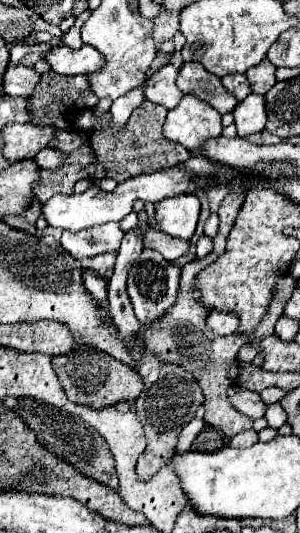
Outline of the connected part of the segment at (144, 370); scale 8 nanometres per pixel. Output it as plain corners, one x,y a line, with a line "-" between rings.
134,230
132,232
126,232
126,236
122,240
122,246
118,250
118,260
116,260
114,274
108,280
108,310
110,310
110,316
112,316
112,320
114,320
120,336
122,336
126,348
128,348
128,352
130,352
130,356
132,356
132,360
134,360
132,362
132,368
136,368
136,372
144,380
144,390
136,398
134,406
136,406
138,418
142,420
148,446
142,452
142,456
138,458
136,476
140,480
148,480
160,468
164,468
166,464
170,464
170,460
176,456
178,436
180,436
182,428
194,418
198,406
204,402
204,396
202,396
200,384
194,380
194,376
190,372
186,372
182,366
176,366
176,364
170,364
170,362
160,360
158,356
154,356
152,352
148,352
144,348
144,342
140,338
142,324
134,316
134,310
132,310
132,304
130,304
130,298
128,298
128,292
126,292
128,270
134,264
134,260
140,256
142,250
144,250
142,236
136,234

